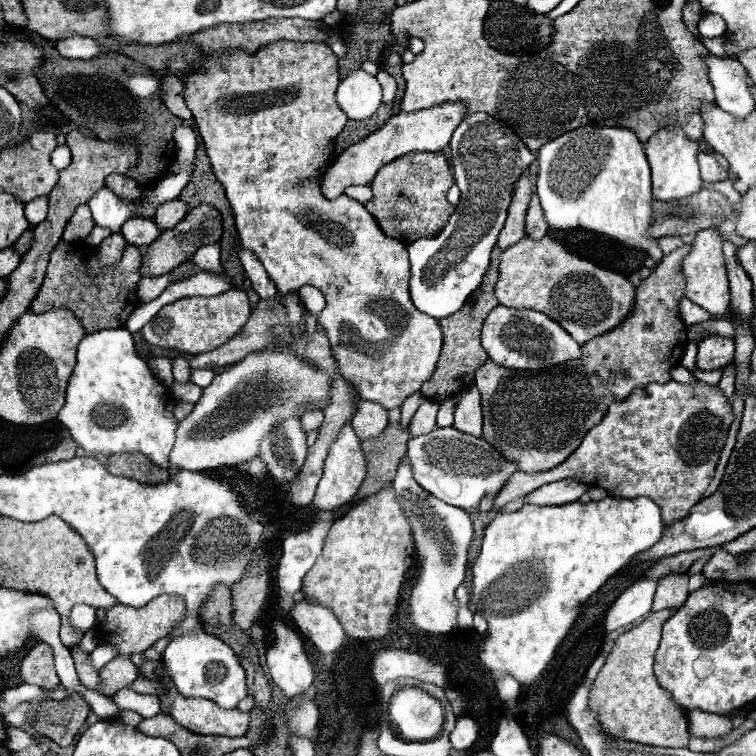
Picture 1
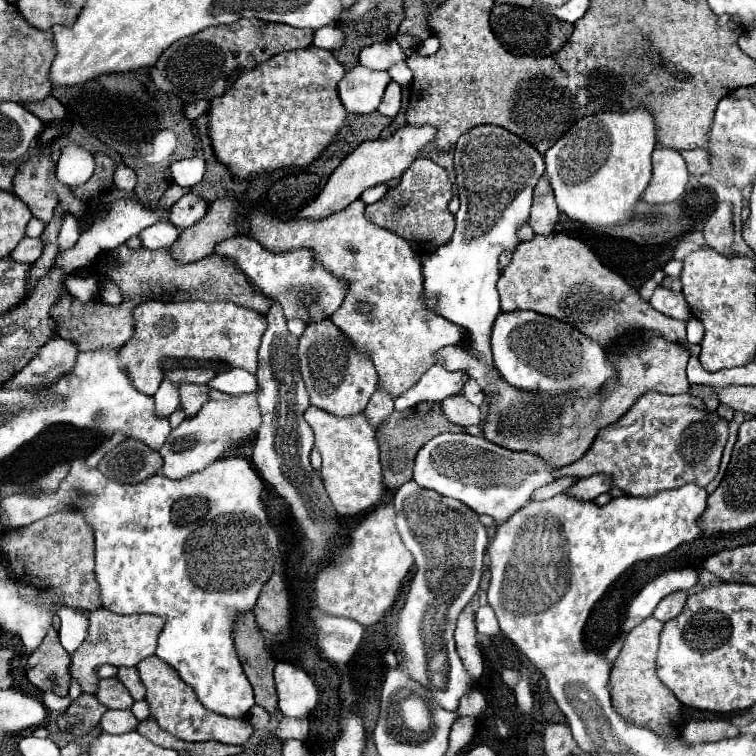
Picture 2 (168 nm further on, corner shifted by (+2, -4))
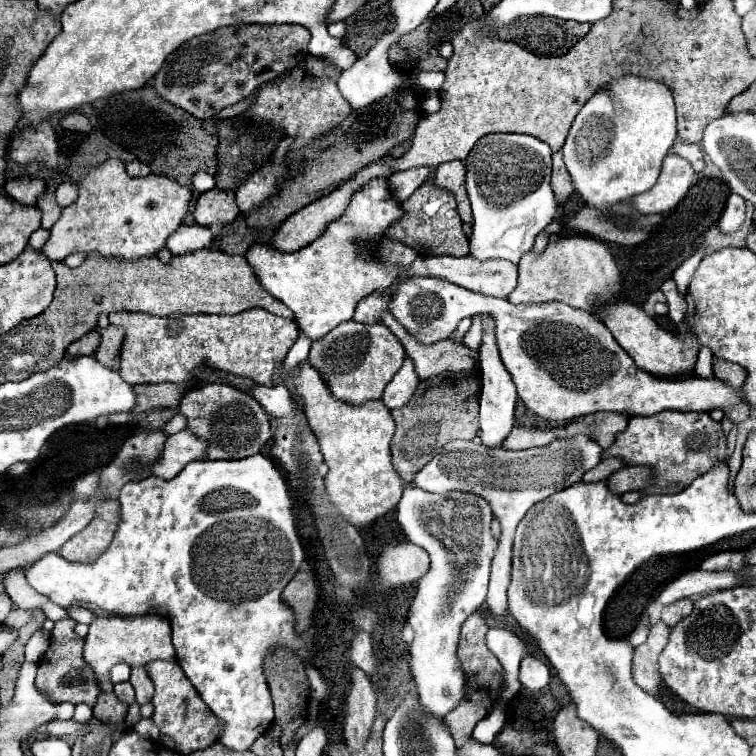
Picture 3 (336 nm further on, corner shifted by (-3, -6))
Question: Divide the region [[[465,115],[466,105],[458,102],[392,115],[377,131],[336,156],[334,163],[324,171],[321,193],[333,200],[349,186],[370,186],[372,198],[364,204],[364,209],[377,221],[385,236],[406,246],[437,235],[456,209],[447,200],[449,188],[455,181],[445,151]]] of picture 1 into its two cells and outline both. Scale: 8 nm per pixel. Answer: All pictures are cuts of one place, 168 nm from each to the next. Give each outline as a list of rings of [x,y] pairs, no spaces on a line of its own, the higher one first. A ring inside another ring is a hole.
[[[446,102],[433,108],[409,113],[403,110],[392,115],[377,131],[350,145],[336,156],[334,163],[324,171],[321,193],[326,199],[333,200],[344,194],[344,189],[349,186],[370,186],[380,168],[390,161],[397,160],[398,157],[408,156],[408,153],[414,152],[447,151],[455,128],[465,115],[466,105],[458,102]]]
[[[445,151],[414,152],[408,153],[408,156],[398,157],[397,160],[390,161],[380,168],[380,172],[376,173],[376,177],[373,178],[373,182],[370,184],[372,189],[371,201],[364,204],[364,209],[377,221],[385,236],[397,239],[406,246],[408,243],[421,238],[433,237],[443,230],[456,209],[447,200],[449,188],[455,184],[452,168],[448,164],[448,160],[449,155]]]

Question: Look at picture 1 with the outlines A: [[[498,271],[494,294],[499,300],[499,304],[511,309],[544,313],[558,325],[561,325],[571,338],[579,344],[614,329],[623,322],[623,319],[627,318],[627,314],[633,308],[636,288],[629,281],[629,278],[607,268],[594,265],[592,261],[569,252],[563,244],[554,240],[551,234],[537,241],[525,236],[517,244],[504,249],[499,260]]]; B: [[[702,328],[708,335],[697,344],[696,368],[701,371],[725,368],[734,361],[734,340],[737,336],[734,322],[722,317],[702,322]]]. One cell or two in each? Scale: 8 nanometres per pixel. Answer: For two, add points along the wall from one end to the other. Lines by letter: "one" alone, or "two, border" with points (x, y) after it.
A: one
B: two, border (708, 334), (719, 333), (733, 340)

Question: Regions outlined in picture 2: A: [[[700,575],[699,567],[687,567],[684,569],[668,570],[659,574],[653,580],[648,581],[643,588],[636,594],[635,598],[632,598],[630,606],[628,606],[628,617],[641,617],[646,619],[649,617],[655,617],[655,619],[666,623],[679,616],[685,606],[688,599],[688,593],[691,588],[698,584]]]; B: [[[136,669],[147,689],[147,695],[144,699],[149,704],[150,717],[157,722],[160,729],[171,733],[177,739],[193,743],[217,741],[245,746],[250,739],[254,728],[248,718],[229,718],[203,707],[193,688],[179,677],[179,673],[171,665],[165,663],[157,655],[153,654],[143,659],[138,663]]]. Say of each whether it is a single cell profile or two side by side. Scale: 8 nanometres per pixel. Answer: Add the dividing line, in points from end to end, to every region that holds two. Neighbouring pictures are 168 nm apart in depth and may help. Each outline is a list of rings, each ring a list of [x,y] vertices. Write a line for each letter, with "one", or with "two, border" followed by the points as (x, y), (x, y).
A: two, border (686, 592), (684, 590), (677, 590), (667, 594), (654, 607), (652, 616)
B: one

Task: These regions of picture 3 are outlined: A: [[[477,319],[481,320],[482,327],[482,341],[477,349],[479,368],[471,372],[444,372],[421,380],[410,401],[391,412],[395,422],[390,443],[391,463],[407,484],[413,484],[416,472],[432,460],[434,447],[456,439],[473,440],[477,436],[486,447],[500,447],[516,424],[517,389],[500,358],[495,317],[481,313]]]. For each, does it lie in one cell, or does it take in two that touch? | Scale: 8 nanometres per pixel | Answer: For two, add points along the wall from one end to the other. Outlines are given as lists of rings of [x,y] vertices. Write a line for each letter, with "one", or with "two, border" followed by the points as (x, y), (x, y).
A: two, border (478, 369), (480, 374), (478, 435)

